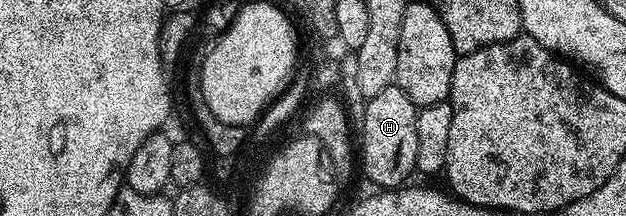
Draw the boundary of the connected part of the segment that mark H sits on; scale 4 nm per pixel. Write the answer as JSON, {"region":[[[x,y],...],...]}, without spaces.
{"region":[[[391,85],[387,88],[383,88],[383,92],[379,92],[375,97],[368,99],[364,103],[365,105],[365,119],[361,122],[361,148],[359,144],[359,166],[363,171],[364,177],[370,178],[378,188],[397,188],[402,184],[410,181],[409,173],[412,175],[417,168],[417,137],[415,136],[415,120],[417,119],[418,107],[407,96],[407,92],[403,92],[397,85]]]}

